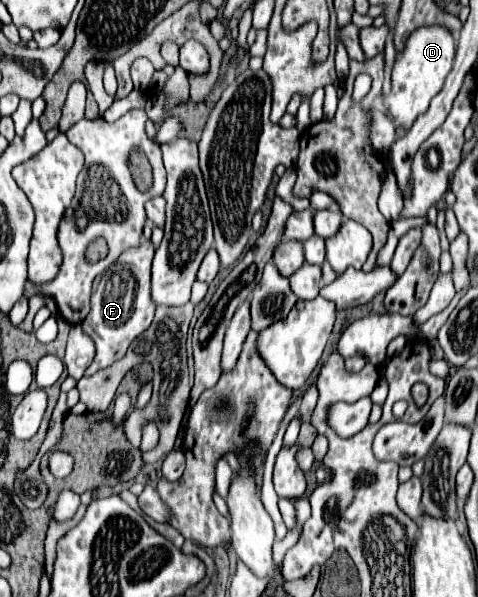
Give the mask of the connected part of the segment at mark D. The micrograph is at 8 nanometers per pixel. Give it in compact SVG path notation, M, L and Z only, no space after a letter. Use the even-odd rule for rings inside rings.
M443 26L419 28L411 34L403 52L397 54L391 74L391 90L381 94L387 114L399 128L409 130L417 120L417 116L429 108L431 98L443 88L443 82L451 72L453 58L455 58L455 40L451 32L445 30Z

